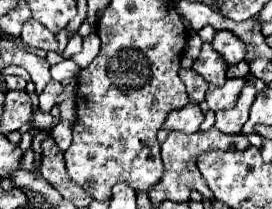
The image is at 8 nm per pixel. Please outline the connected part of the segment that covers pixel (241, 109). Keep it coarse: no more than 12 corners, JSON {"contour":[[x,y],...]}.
{"contour":[[252,83],[242,89],[236,107],[216,111],[216,127],[236,135],[248,121],[256,97]]}

